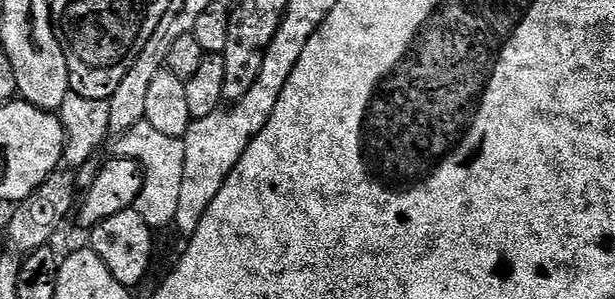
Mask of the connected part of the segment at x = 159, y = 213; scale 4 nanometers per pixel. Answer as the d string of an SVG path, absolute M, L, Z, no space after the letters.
M144 119L138 121L128 133L122 134L116 141L119 142L113 150L114 156L136 161L143 168L141 195L136 199L133 208L153 231L159 231L166 225L174 226L177 203L181 199L181 179L185 179L183 138L164 135Z

